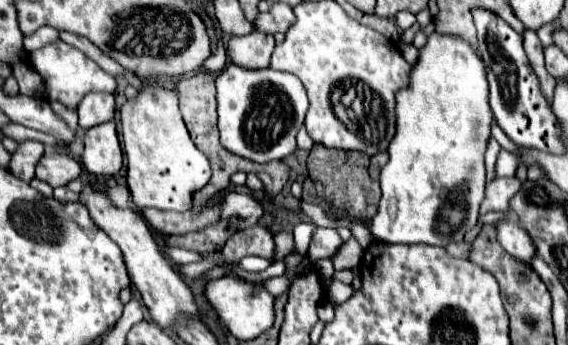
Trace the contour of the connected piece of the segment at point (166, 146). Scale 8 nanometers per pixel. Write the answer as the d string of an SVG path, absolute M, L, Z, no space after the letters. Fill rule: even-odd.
M162 84L146 86L138 92L138 96L122 106L122 136L124 136L124 150L128 158L128 188L132 194L132 202L138 206L138 210L144 208L156 208L156 210L172 210L172 212L190 212L194 208L192 196L202 186L206 186L210 174L210 162L208 158L194 146L186 124L182 120L180 108L178 108L178 94L176 90L168 90Z

